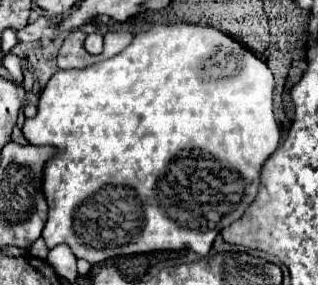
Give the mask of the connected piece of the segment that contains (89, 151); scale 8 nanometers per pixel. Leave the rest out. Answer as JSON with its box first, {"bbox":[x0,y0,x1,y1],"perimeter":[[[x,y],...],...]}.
{"bbox":[22,23,280,263],"perimeter":[[[174,23],[174,25],[156,25],[150,31],[138,33],[124,51],[118,55],[94,63],[84,69],[60,69],[40,93],[38,115],[34,119],[26,119],[22,133],[34,145],[52,145],[58,149],[56,157],[52,157],[46,165],[44,173],[44,193],[48,201],[48,221],[42,231],[42,237],[50,247],[58,243],[70,245],[76,257],[88,259],[88,263],[100,263],[110,257],[134,255],[134,253],[150,253],[150,251],[180,251],[190,249],[198,255],[208,255],[216,235],[254,203],[260,189],[260,171],[264,161],[276,151],[280,143],[280,129],[274,119],[274,73],[270,67],[248,47],[240,45],[228,33],[214,29],[210,25],[198,23]]]}

